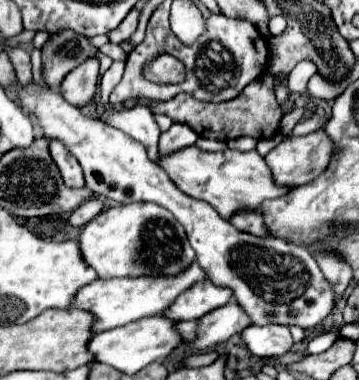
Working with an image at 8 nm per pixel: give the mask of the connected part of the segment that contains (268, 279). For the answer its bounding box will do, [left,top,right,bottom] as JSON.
[19,84,335,330]

